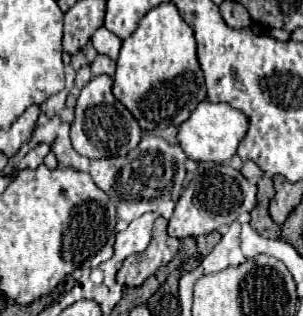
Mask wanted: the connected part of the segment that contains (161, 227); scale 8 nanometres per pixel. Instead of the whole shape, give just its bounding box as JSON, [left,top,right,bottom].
[118,218,180,286]

